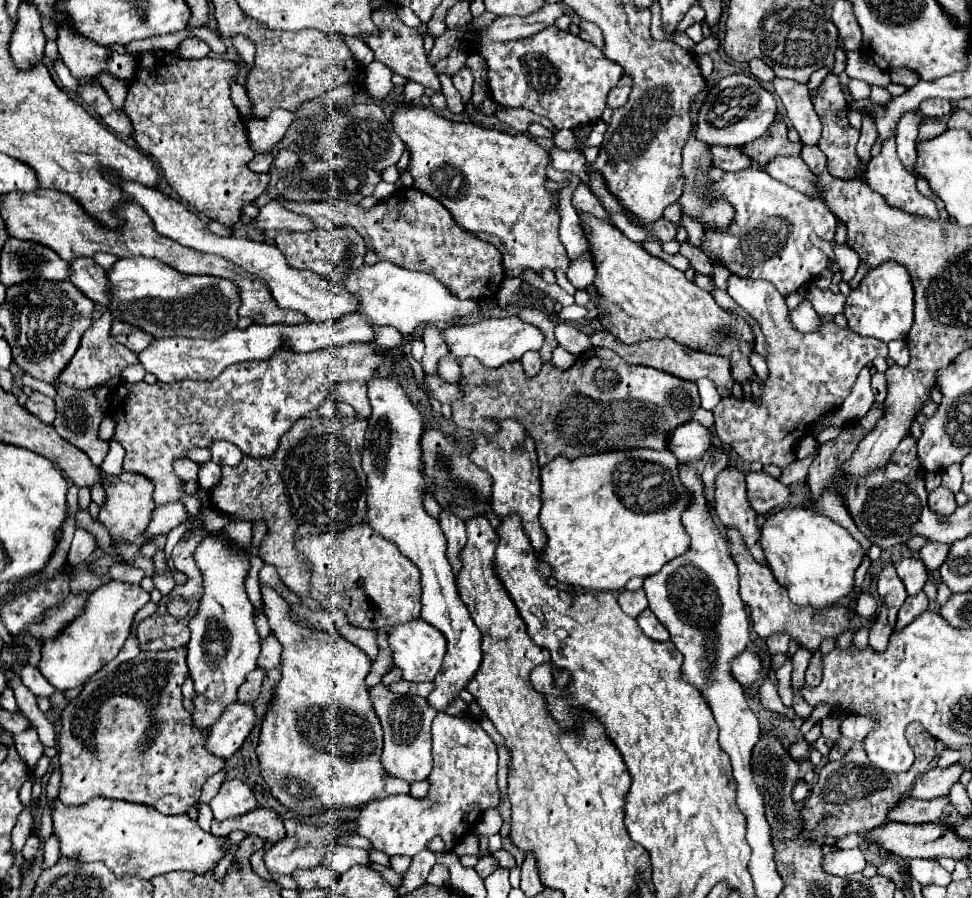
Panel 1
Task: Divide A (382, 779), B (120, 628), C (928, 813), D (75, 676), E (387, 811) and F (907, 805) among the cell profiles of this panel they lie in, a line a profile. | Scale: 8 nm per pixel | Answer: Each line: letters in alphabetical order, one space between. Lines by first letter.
A
B D
C F
E

